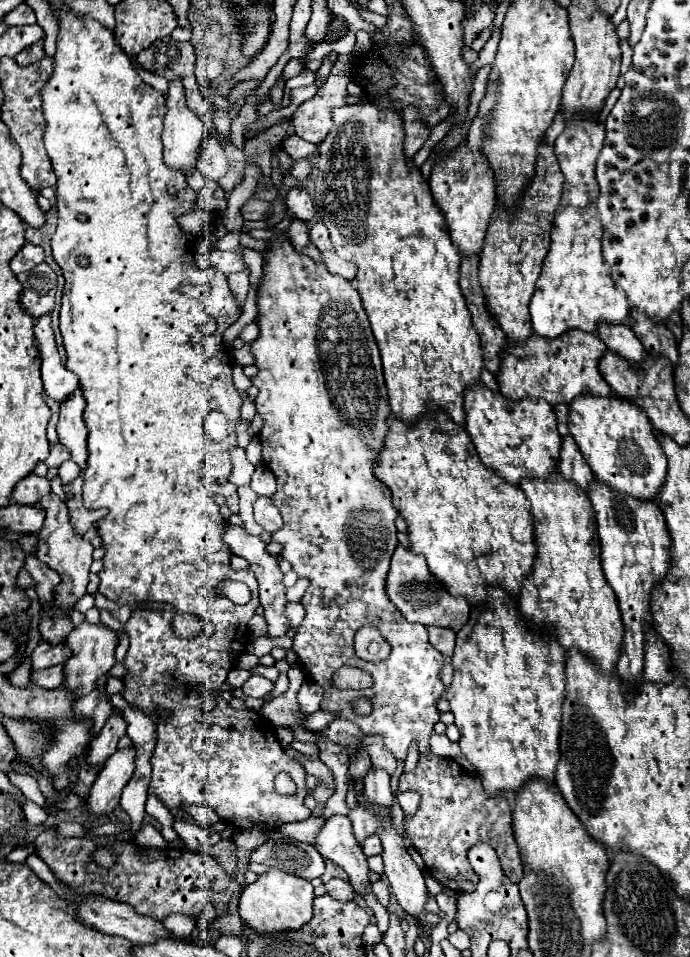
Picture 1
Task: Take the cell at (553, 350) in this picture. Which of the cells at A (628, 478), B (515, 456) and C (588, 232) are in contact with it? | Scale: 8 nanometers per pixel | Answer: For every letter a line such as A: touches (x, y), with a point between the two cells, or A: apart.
A: touches (590, 394)
B: touches (526, 398)
C: touches (564, 333)

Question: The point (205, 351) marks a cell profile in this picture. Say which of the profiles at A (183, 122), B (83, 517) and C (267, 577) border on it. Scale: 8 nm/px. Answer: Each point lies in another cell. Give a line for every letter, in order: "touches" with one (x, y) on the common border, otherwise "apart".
A: touches (162, 142)
B: touches (91, 508)
C: touches (257, 584)

